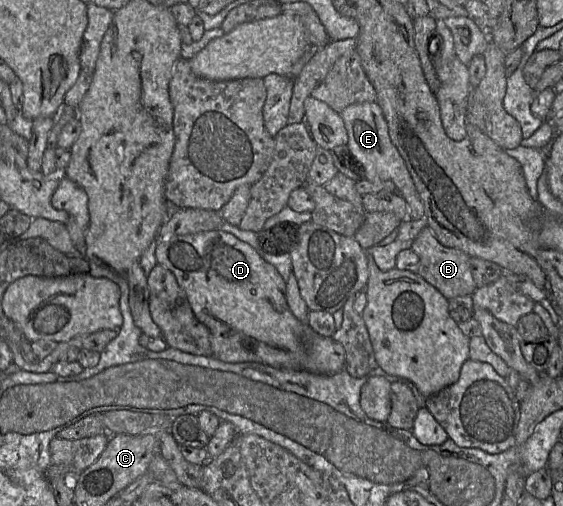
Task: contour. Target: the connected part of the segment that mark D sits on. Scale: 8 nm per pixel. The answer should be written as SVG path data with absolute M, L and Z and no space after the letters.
M221 228L189 235L159 238L157 263L169 269L184 290L196 318L210 332L212 355L225 363L257 362L275 368L334 375L344 369L346 352L331 337L317 334L306 322L299 321L286 300L286 281L276 268L265 261L249 244Z

